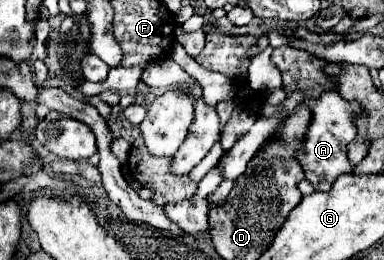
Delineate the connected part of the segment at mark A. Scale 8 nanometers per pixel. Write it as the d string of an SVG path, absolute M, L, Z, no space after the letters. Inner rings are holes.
M335 91L323 93L319 99L307 99L301 93L293 93L291 97L287 97L281 103L281 113L295 109L299 103L307 103L311 107L313 119L311 119L311 127L303 139L303 149L299 151L297 159L301 161L301 165L305 169L305 177L315 187L315 191L327 191L327 189L331 189L333 181L339 175L353 171L353 167L347 159L347 143L351 143L355 133L357 133L355 123L353 123L353 115L359 113L359 103L345 101Z

